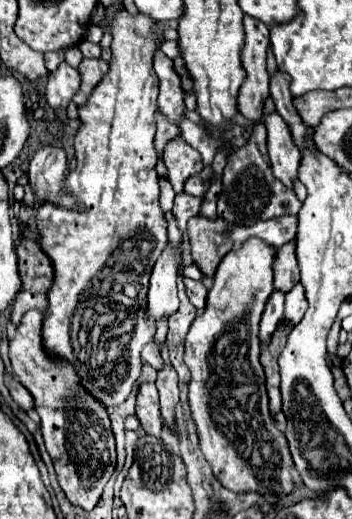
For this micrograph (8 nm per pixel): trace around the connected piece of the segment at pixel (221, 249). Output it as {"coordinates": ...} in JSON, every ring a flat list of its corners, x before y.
{"coordinates":[[196,215,188,221,192,259,206,279,214,277,218,263,232,249,230,241,222,241,222,237,218,237,218,229,226,229,226,223,220,217,216,221,208,221,206,217]]}

